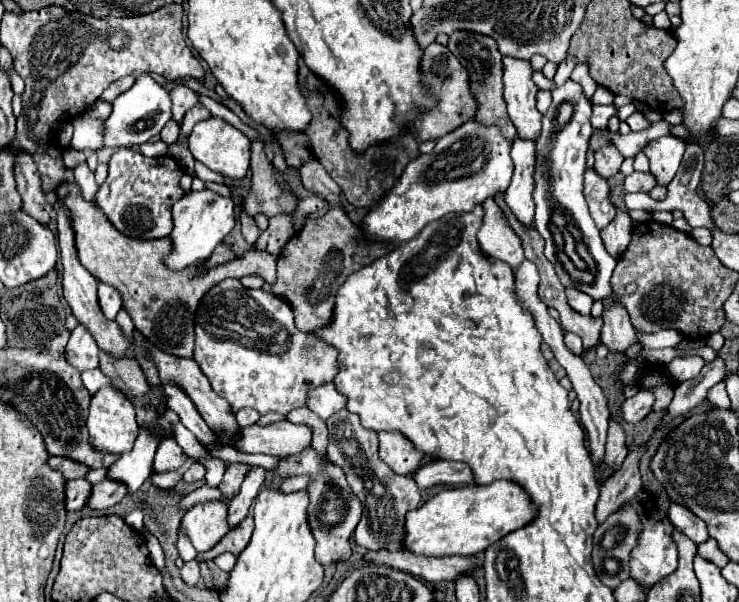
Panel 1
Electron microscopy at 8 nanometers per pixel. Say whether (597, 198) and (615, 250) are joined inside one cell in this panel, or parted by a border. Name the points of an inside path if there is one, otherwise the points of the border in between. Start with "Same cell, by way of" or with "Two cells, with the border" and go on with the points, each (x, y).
Two cells, with the border (600, 231), (602, 231), (606, 226), (608, 226), (608, 224), (610, 224), (610, 222), (612, 222), (612, 220), (614, 220), (617, 209)

